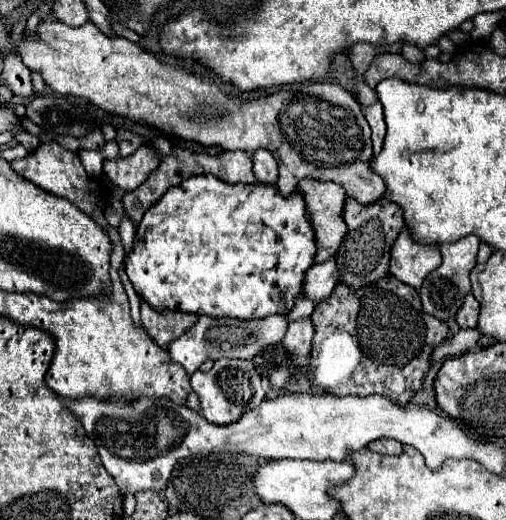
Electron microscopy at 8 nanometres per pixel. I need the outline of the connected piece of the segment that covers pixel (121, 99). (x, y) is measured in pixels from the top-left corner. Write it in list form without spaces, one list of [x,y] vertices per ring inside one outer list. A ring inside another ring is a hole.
[[[53,21],[53,23],[39,23],[37,31],[23,33],[21,41],[17,43],[17,55],[21,61],[31,69],[37,71],[43,81],[61,95],[75,95],[83,97],[89,103],[123,117],[131,117],[137,121],[147,121],[163,131],[173,131],[175,135],[183,139],[197,141],[201,145],[221,145],[227,151],[249,151],[265,147],[271,151],[277,159],[281,181],[275,183],[279,193],[283,197],[289,197],[297,189],[297,181],[311,177],[319,181],[333,181],[339,183],[345,189],[345,197],[355,199],[363,205],[369,205],[383,197],[385,183],[379,175],[375,175],[369,169],[373,151],[371,151],[371,129],[365,121],[361,105],[355,101],[353,95],[349,95],[343,87],[335,83],[315,81],[315,83],[301,83],[301,87],[291,87],[285,91],[277,91],[269,97],[259,97],[253,101],[235,101],[219,91],[215,83],[209,79],[197,77],[181,67],[171,67],[159,63],[151,53],[143,51],[139,45],[123,39],[123,37],[107,37],[99,31],[99,27],[93,21],[83,23],[81,27],[67,27],[65,23]],[[201,105],[215,105],[215,109],[227,109],[227,117],[223,119],[205,119],[199,117],[197,111]]]

